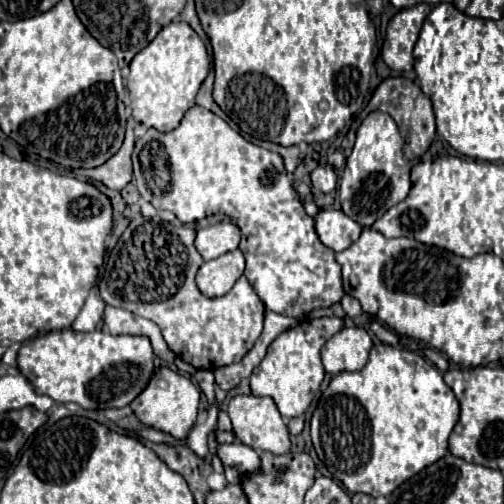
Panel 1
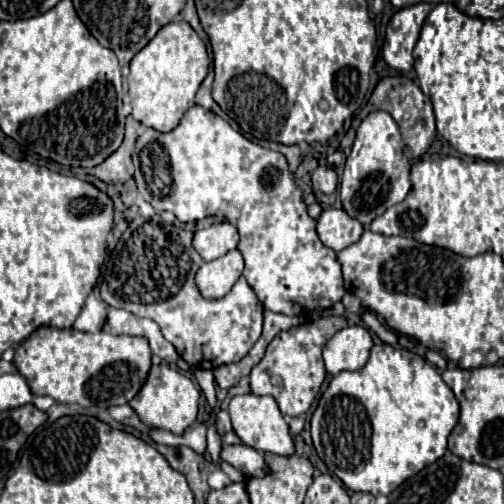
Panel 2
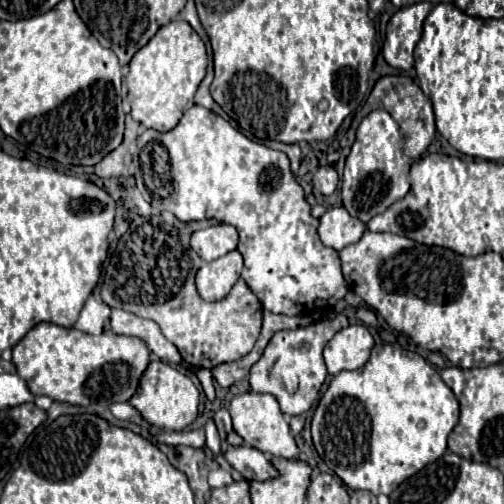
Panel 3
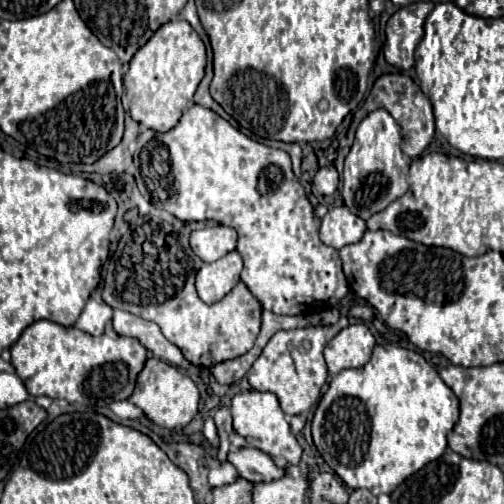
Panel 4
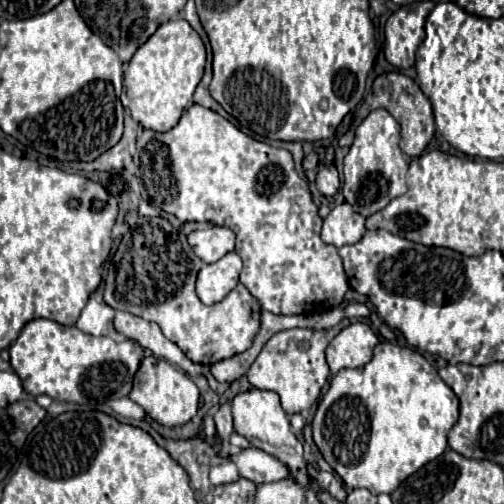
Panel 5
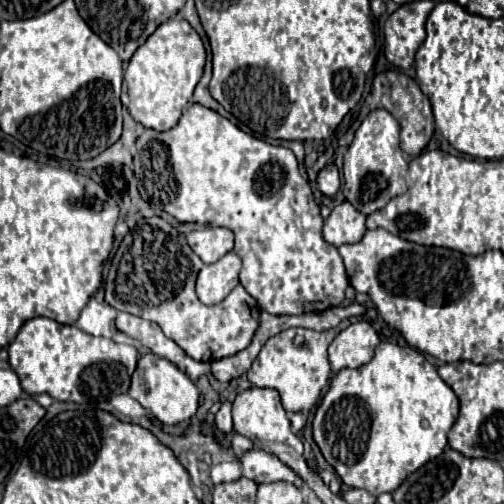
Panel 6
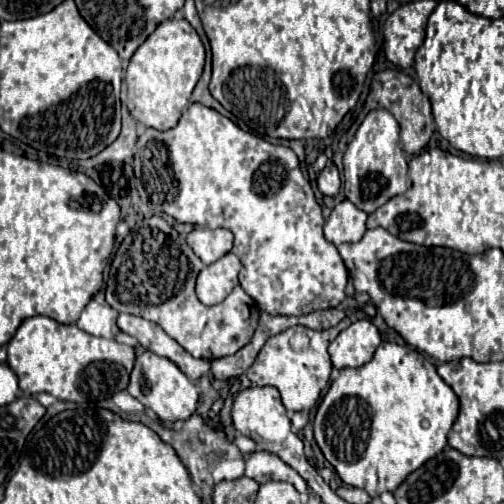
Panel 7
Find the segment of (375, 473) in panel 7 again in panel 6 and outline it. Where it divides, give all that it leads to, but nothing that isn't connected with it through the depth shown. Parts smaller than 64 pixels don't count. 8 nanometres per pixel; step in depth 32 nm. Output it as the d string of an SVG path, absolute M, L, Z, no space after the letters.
M382 342L368 364L356 370L344 368L332 378L330 390L322 398L312 426L318 448L342 482L348 488L364 488L372 496L380 496L382 492L394 492L412 472L446 448L446 434L456 418L458 398L424 354L410 346Z

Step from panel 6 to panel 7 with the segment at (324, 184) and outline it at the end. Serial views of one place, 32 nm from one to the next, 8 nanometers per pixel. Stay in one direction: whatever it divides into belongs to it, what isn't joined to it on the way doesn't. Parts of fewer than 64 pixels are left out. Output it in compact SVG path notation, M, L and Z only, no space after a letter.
M332 164L332 166L326 166L320 176L318 176L318 188L324 196L336 196L340 192L340 176L338 176L338 168Z

